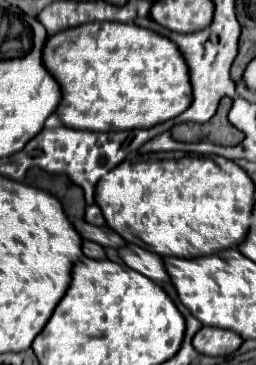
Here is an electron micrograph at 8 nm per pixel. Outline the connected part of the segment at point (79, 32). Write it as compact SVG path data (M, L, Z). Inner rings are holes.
M94 22L46 38L42 62L56 78L62 100L56 108L66 128L110 132L150 128L182 114L192 100L188 66L172 42L136 24Z

